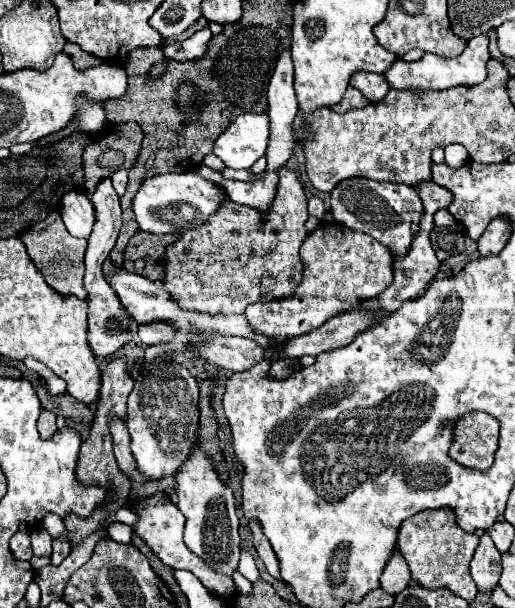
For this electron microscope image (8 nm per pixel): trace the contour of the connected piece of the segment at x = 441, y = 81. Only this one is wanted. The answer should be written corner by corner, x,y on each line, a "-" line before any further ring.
478,34
472,38
464,50
464,54
456,58
440,58
438,54
426,52
420,60
406,62
397,58
396,62
384,73
384,77
390,87
397,90
410,90
413,92
427,92
428,90
444,90
444,88
454,88
454,86
476,86
484,82
488,76
486,72
486,62
490,60
488,52
488,36

